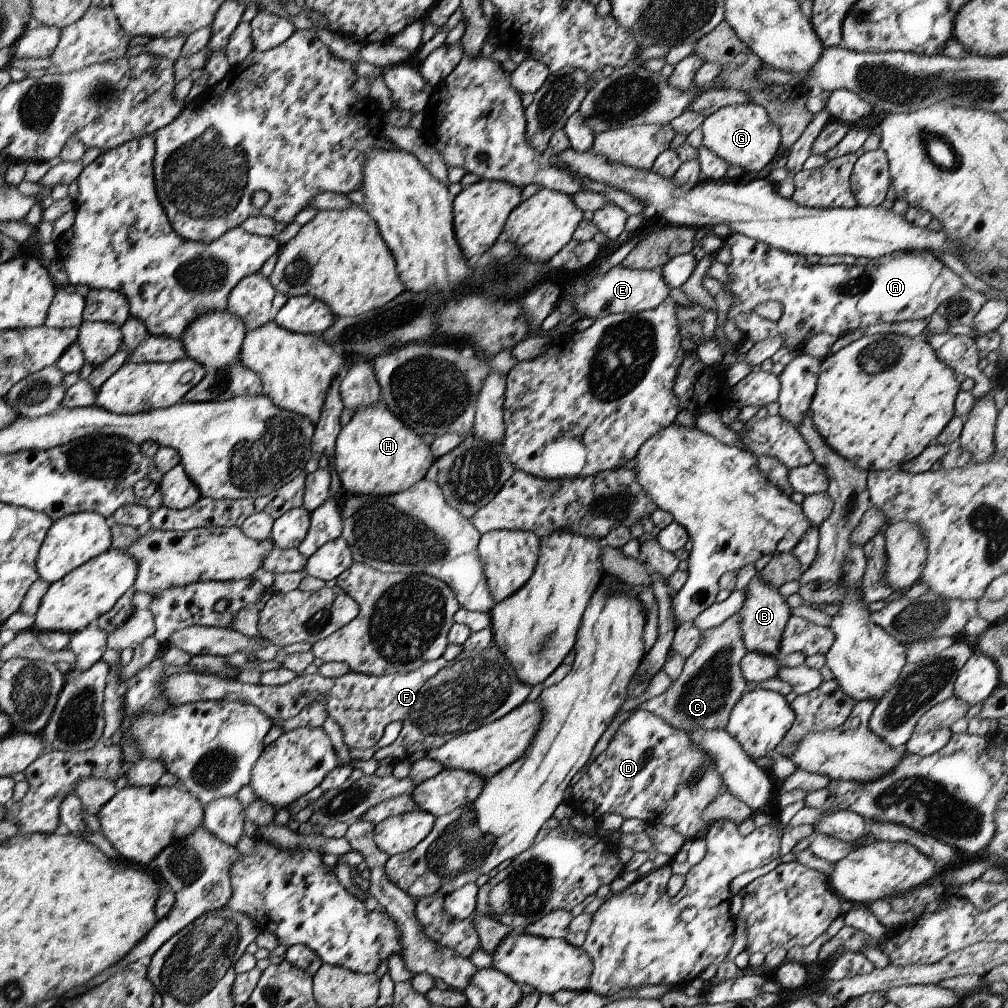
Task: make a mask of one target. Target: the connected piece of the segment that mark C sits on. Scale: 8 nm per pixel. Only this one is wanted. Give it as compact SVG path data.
M734 614L718 627L702 631L698 648L686 659L682 674L672 686L641 706L662 718L669 726L692 733L696 730L725 730L734 706L746 692L746 680L742 677L740 662L747 654L739 626L740 616Z

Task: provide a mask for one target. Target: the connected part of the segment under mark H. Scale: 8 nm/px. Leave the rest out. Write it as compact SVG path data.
M380 402L356 411L335 441L334 465L341 488L348 495L394 495L409 490L425 475L436 459L431 445L405 426Z

